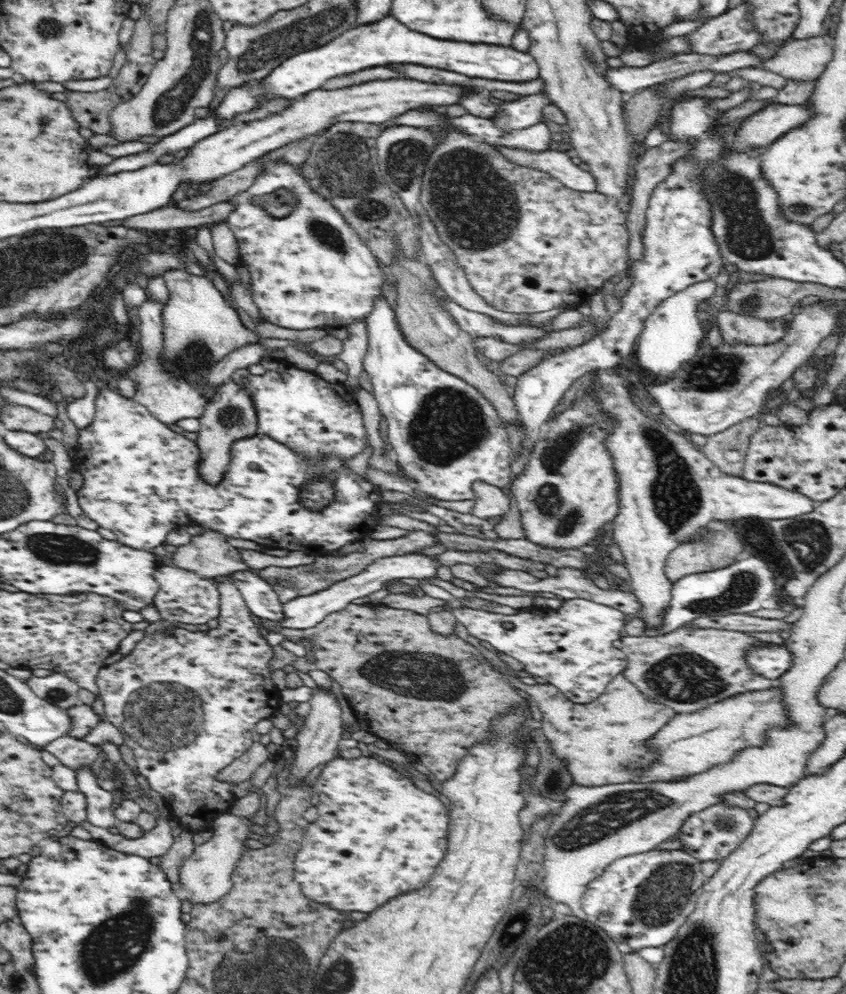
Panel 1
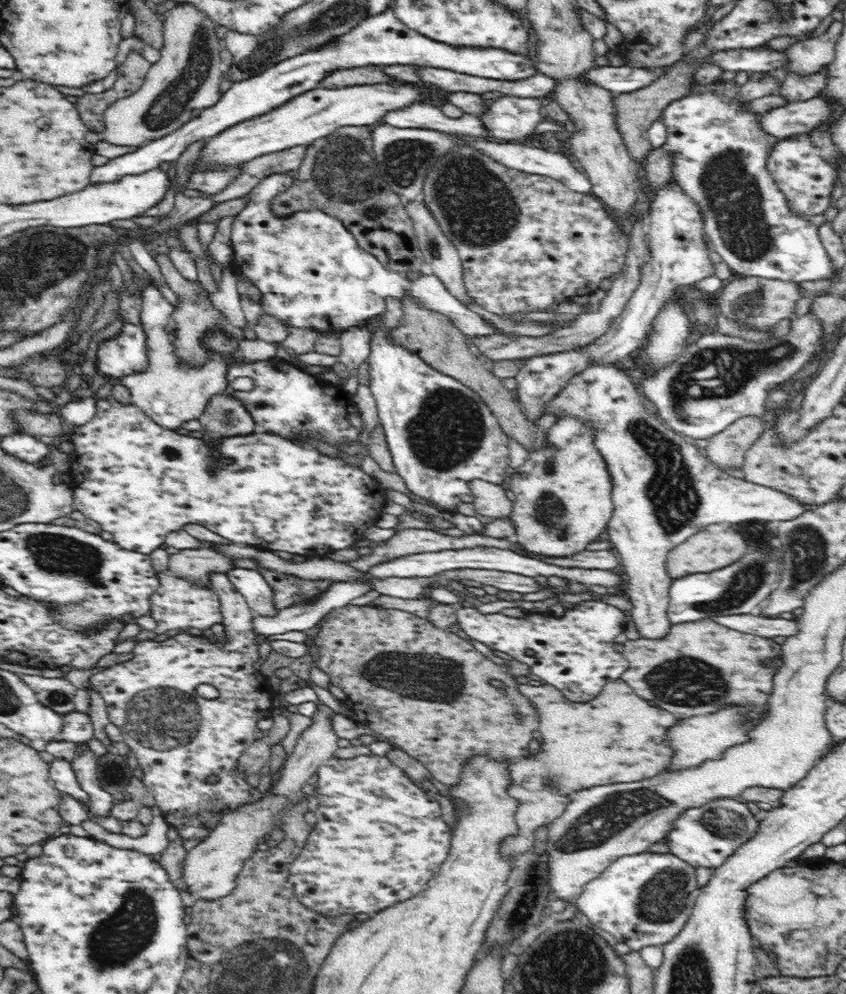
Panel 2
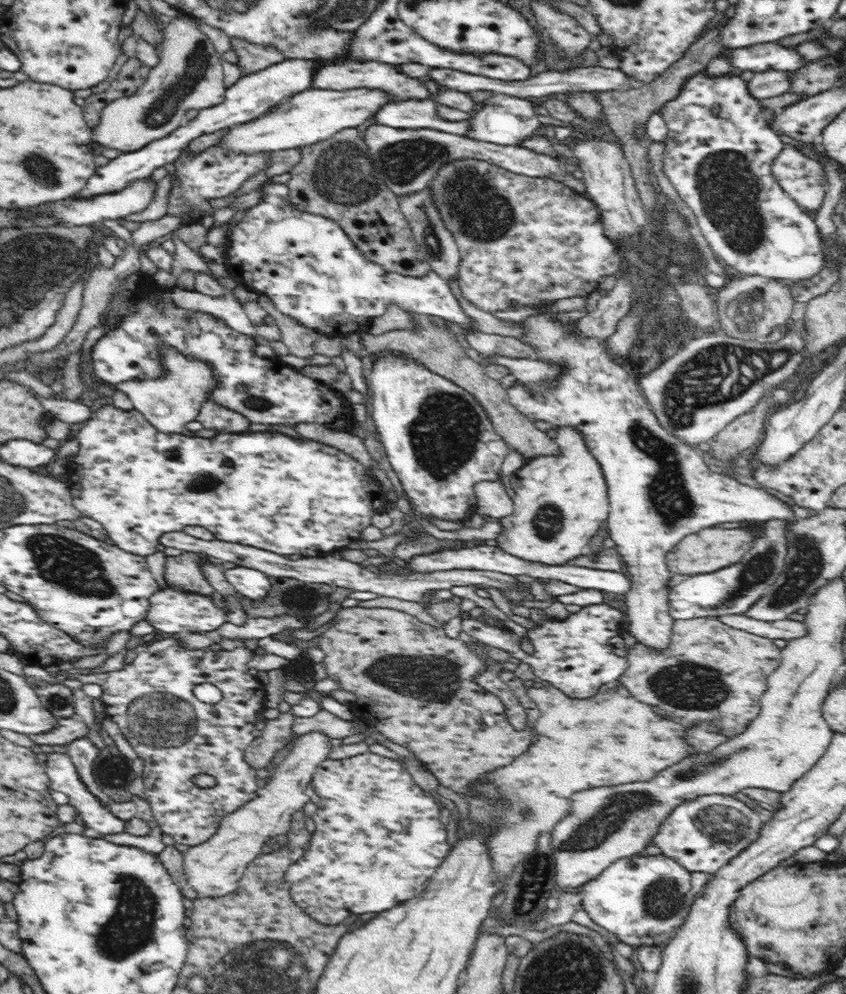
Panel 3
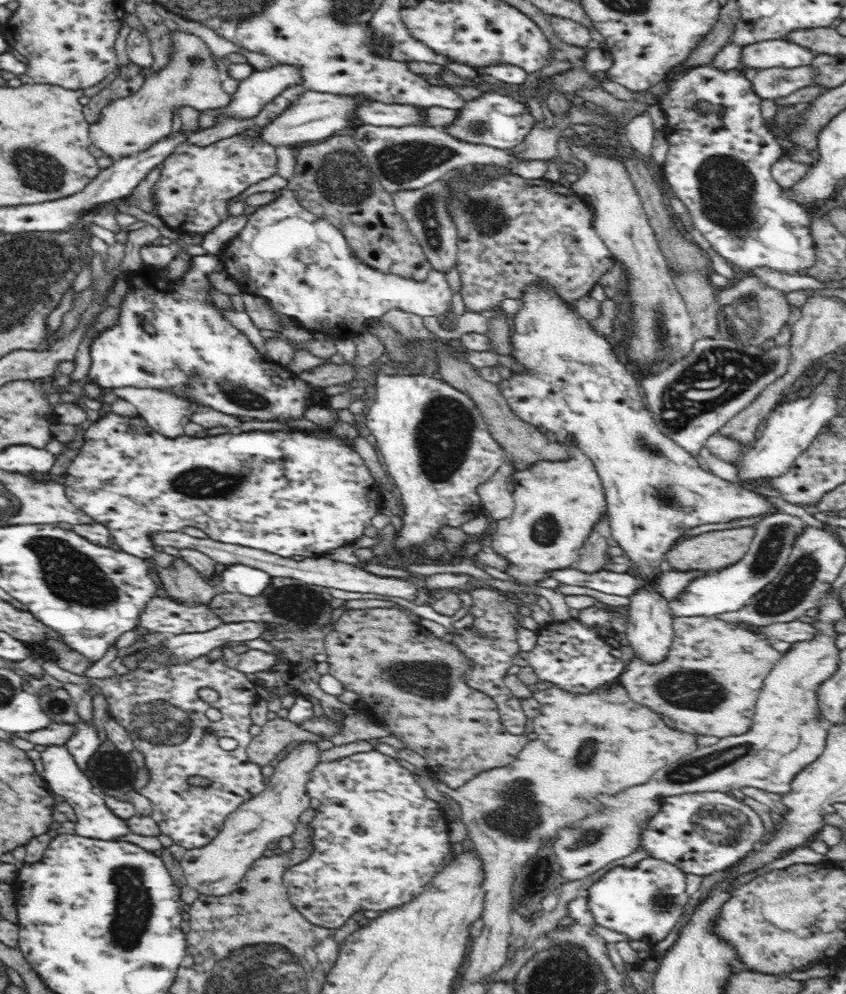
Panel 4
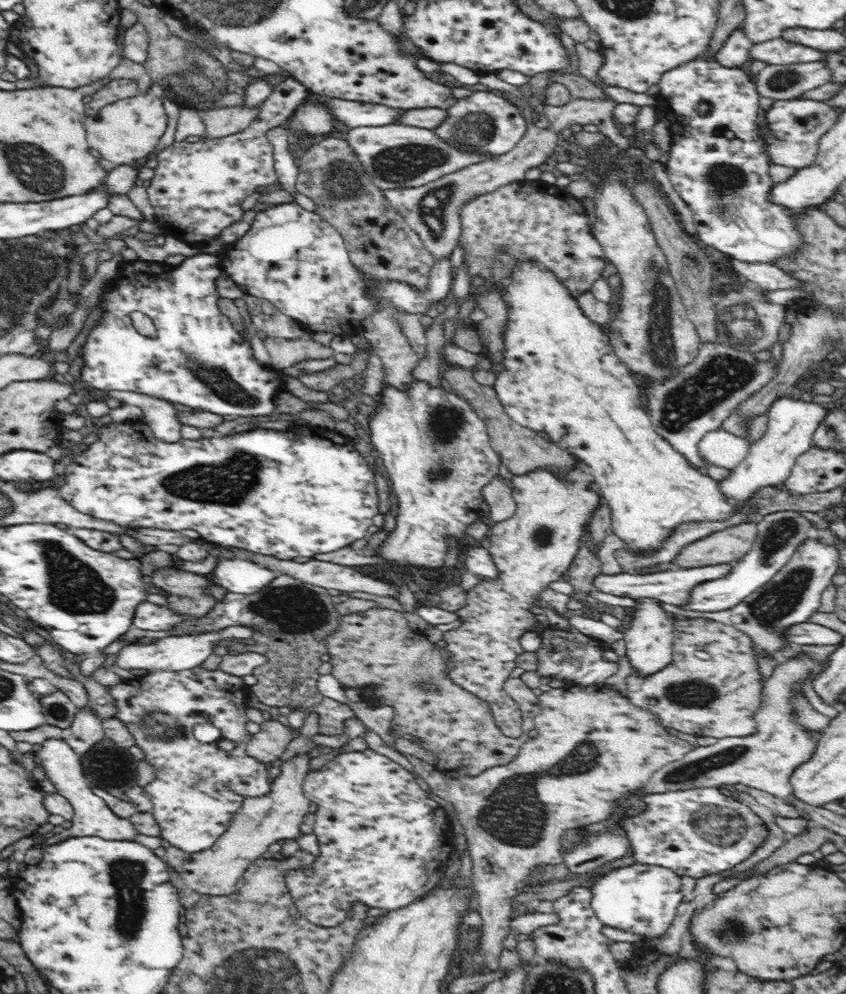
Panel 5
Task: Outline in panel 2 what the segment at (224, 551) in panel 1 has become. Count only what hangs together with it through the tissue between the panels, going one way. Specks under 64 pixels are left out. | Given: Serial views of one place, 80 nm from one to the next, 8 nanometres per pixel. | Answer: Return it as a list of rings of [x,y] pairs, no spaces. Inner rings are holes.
[[[204,541],[198,548],[182,549],[171,554],[167,572],[192,583],[210,587],[212,572],[226,574],[232,568],[236,568],[232,557],[218,551],[214,543]]]

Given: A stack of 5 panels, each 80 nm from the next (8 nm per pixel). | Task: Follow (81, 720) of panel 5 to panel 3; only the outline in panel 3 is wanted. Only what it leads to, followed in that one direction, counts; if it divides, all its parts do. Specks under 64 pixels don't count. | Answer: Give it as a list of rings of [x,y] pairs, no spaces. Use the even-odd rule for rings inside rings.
[[[87,736],[66,744],[66,750],[67,755],[72,759],[78,777],[99,800],[99,803],[102,806],[107,806],[108,800],[111,800],[111,798],[108,794],[102,792],[102,789],[96,783],[96,779],[94,779],[93,763],[96,760],[96,756],[98,756],[99,750]]]

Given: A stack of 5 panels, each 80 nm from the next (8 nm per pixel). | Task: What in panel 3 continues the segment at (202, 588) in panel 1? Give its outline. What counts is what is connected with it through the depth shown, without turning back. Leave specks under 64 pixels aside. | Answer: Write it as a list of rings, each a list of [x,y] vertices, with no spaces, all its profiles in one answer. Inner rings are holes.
[[[172,585],[158,589],[150,598],[146,621],[155,631],[180,636],[186,633],[206,633],[217,630],[227,622],[225,612],[212,601],[212,596],[174,589]]]

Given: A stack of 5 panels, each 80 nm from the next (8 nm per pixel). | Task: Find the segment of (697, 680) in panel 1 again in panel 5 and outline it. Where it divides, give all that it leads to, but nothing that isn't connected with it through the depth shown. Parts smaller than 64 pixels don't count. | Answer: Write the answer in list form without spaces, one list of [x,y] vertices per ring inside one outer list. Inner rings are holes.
[[[675,618],[676,640],[673,644],[672,664],[656,674],[638,675],[632,671],[626,681],[627,698],[639,708],[648,708],[664,726],[698,736],[714,738],[745,737],[756,732],[754,713],[760,709],[763,690],[762,672],[752,638],[727,624],[701,618]]]

